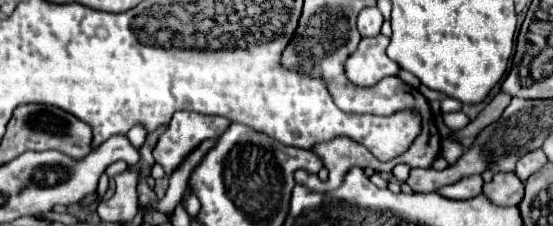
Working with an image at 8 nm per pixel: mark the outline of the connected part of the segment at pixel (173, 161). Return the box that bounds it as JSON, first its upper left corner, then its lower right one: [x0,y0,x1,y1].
[154,111,230,173]

